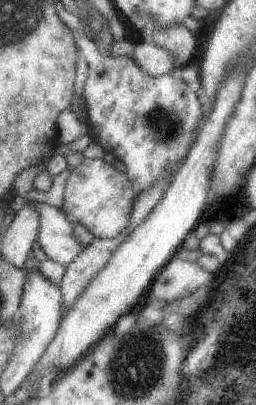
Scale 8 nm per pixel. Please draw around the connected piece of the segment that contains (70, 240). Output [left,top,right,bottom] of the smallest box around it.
[32,200,86,265]

